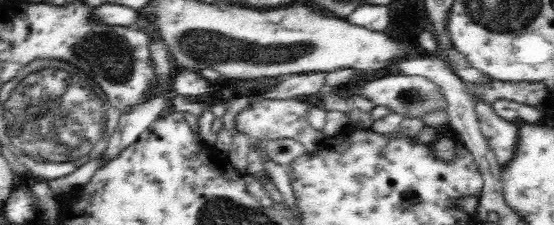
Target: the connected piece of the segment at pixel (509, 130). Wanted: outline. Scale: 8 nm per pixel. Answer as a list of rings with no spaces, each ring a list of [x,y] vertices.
[[[481,99],[475,102],[480,130],[487,138],[489,148],[493,150],[501,167],[507,167],[517,151],[519,139],[518,123],[501,118],[489,103]]]

